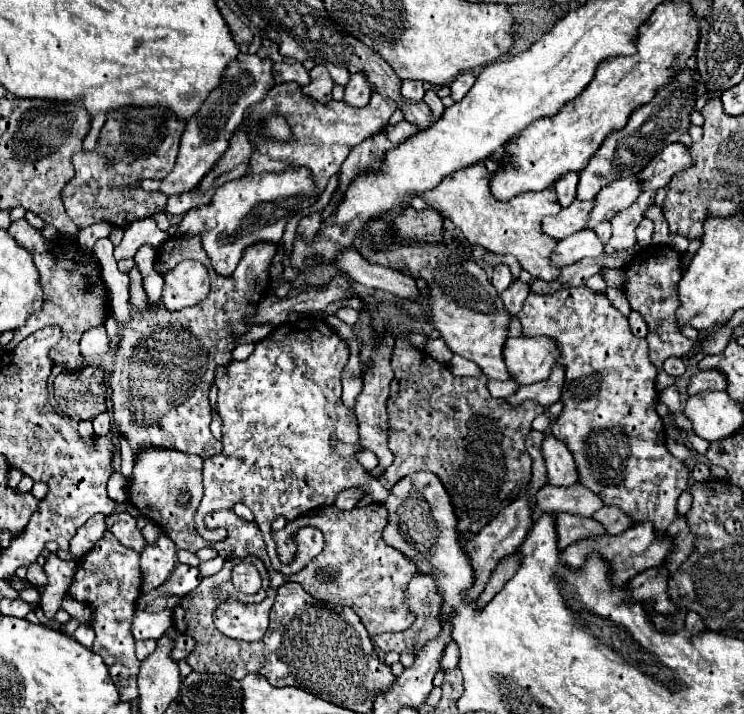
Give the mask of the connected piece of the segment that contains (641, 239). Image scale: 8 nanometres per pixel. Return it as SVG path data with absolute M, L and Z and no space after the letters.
M643 219L635 231L637 237L637 245L651 245L651 237L653 237L653 223L649 223L649 219Z

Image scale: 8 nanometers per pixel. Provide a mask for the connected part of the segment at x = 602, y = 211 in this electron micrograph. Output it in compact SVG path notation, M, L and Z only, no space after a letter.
M637 175L609 183L595 197L595 207L591 209L587 227L583 227L583 229L595 229L599 223L609 221L611 217L615 217L615 213L619 213L619 211L627 209L631 203L635 203L639 193L641 193L641 183L639 183Z

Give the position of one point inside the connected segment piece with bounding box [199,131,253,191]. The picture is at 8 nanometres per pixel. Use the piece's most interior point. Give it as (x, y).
(240, 149)

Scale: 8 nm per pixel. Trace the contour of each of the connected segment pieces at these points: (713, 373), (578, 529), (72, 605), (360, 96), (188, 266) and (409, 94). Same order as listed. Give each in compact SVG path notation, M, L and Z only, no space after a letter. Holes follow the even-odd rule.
M711 369L711 371L699 371L697 375L691 377L687 385L687 395L697 395L701 391L723 391L727 387L727 379L721 371Z
M557 513L555 515L555 529L557 529L559 549L565 549L571 543L581 541L581 539L603 535L603 525L599 525L595 519L567 515L567 513Z
M69 595L63 597L61 607L63 607L63 609L65 609L73 619L77 619L79 623L83 623L83 625L85 625L85 623L87 623L87 625L91 623L91 611L89 611L83 603L77 603L75 599L71 599Z
M361 73L353 75L345 87L343 101L347 101L349 105L355 105L355 107L363 107L369 103L369 97L371 97L371 89L369 89L367 79Z
M183 261L181 273L173 269L163 279L163 303L169 311L193 307L209 293L209 275L199 261Z
M403 80L401 93L404 98L410 101L421 101L425 94L422 81ZM407 84L407 86L403 86Z

